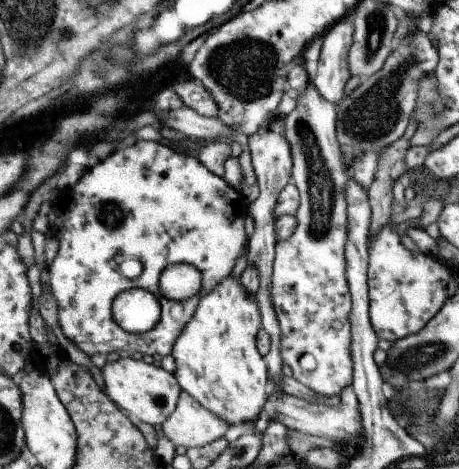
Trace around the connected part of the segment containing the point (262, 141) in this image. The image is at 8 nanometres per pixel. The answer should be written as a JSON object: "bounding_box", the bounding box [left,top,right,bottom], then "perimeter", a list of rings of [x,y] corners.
{"bounding_box":[246,126,294,397],"perimeter":[[[269,126],[259,129],[257,133],[249,136],[248,148],[252,152],[252,163],[254,164],[257,180],[260,184],[260,195],[256,201],[249,203],[249,210],[255,223],[255,232],[252,234],[249,244],[246,248],[247,265],[254,265],[258,268],[260,274],[260,289],[257,296],[259,308],[262,312],[262,326],[270,334],[272,345],[270,353],[267,354],[266,362],[268,364],[268,373],[270,374],[270,391],[277,397],[284,397],[286,392],[278,383],[284,378],[283,375],[283,357],[282,357],[282,328],[277,311],[274,307],[274,298],[272,297],[274,260],[276,259],[276,246],[278,240],[276,237],[276,206],[280,194],[285,187],[292,181],[292,170],[294,169],[294,160],[292,155],[292,146],[286,139],[284,132],[277,126]]]}

